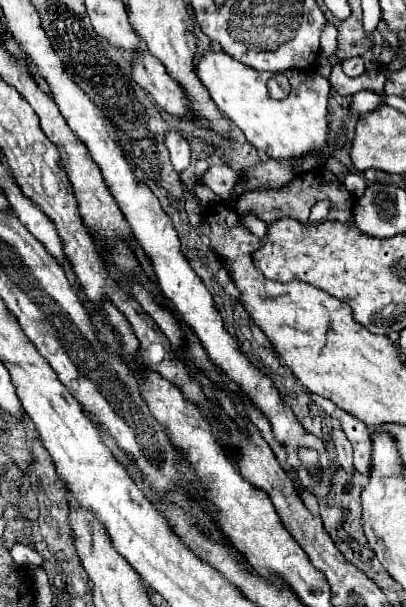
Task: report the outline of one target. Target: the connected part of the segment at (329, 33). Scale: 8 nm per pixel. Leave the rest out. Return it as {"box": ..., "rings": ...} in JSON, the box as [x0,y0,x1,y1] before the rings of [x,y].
{"box":[320,21,336,55],"rings":[[[328,21],[322,29],[322,35],[320,35],[320,47],[324,51],[324,55],[334,55],[336,51],[336,27]]]}

